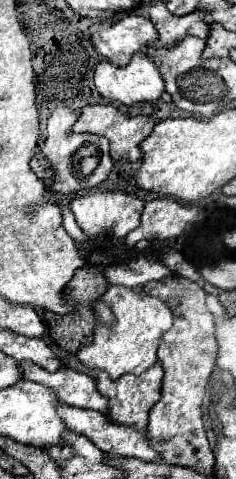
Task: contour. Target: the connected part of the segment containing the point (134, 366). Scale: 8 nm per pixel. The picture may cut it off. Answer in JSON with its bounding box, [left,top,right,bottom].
[77,285,171,381]

